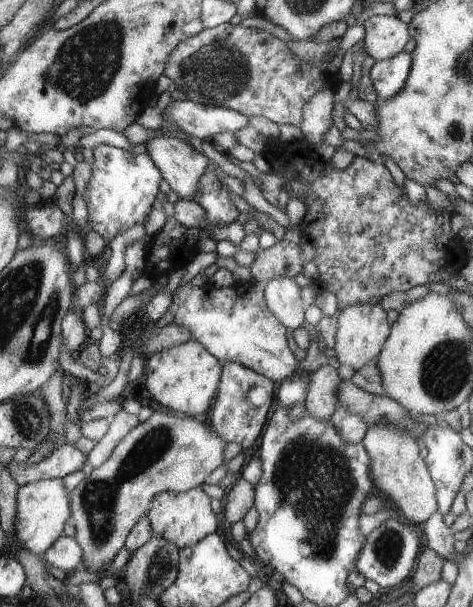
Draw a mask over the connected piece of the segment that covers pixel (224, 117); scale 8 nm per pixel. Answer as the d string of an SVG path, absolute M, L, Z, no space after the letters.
M190 100L176 102L168 112L167 108L163 114L163 120L168 119L170 122L179 126L186 135L200 138L200 140L211 141L213 136L222 132L238 132L241 128L249 125L248 116L237 110L226 108L225 106L202 105Z

